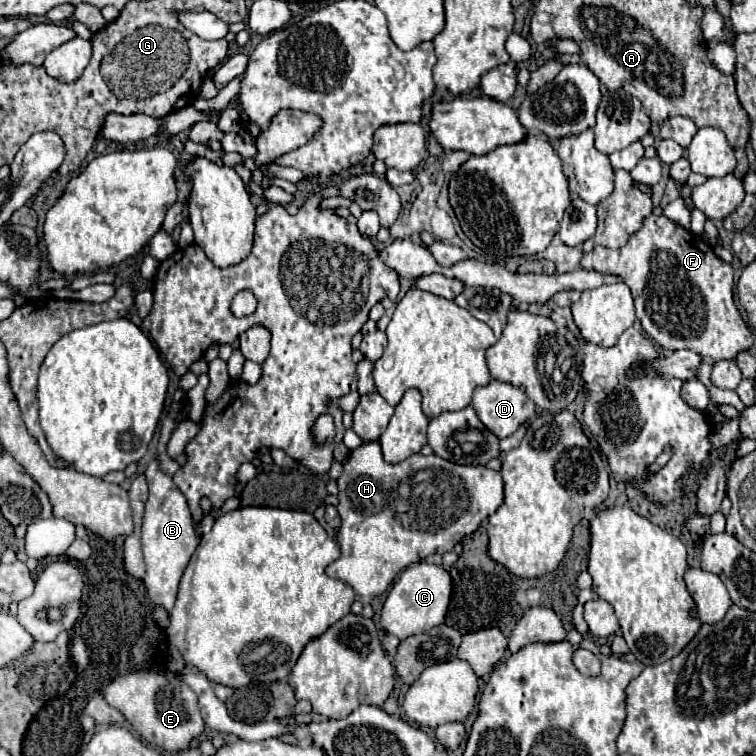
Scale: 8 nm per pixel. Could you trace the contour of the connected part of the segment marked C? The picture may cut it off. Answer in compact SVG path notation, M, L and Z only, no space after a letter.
M415 562L407 566L397 580L393 582L387 600L381 610L381 626L395 634L399 640L427 632L429 628L441 624L445 620L451 598L451 576L443 566L433 566L427 562Z

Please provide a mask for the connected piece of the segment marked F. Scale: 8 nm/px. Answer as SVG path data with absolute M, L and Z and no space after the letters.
M647 216L643 220L641 230L631 234L625 246L611 250L605 246L595 246L591 252L583 254L581 266L585 270L593 272L613 272L613 276L621 276L621 280L631 288L631 294L635 298L635 310L637 318L643 326L643 330L661 344L663 350L693 350L701 354L703 364L697 372L697 378L705 384L709 390L709 396L715 404L731 404L741 412L741 408L747 408L739 396L733 390L721 390L711 382L711 366L719 360L735 360L735 356L743 350L749 350L754 342L754 335L747 322L741 318L735 302L733 302L733 266L723 262L715 256L713 248L701 238L695 236L691 230L685 230L683 226L671 222L665 216Z

